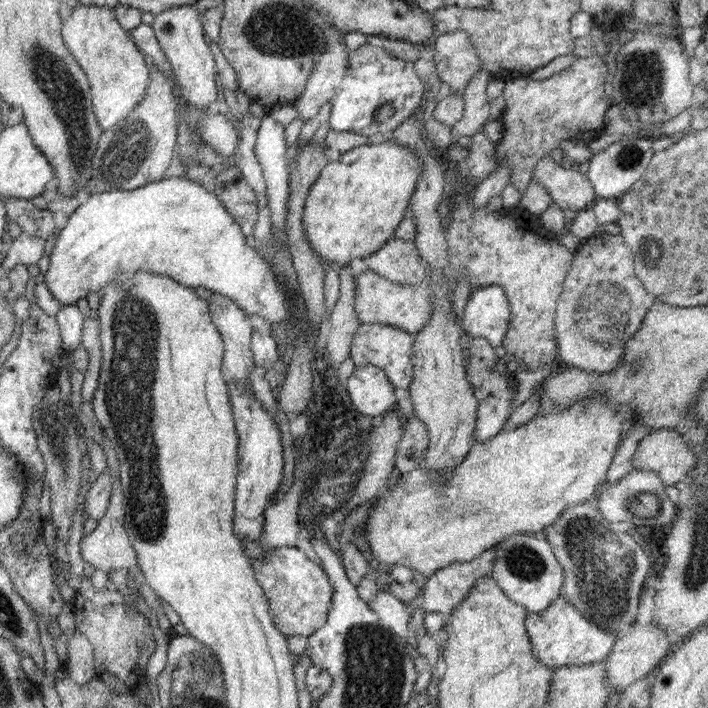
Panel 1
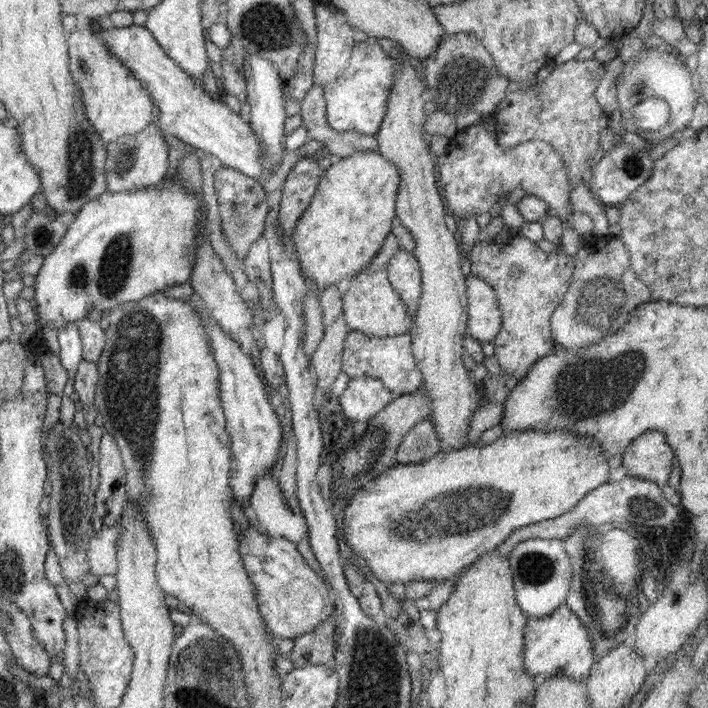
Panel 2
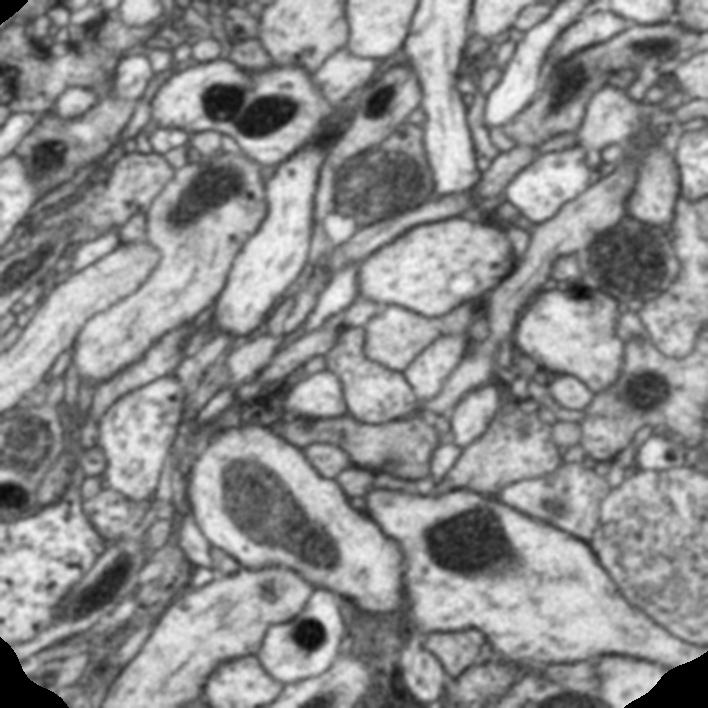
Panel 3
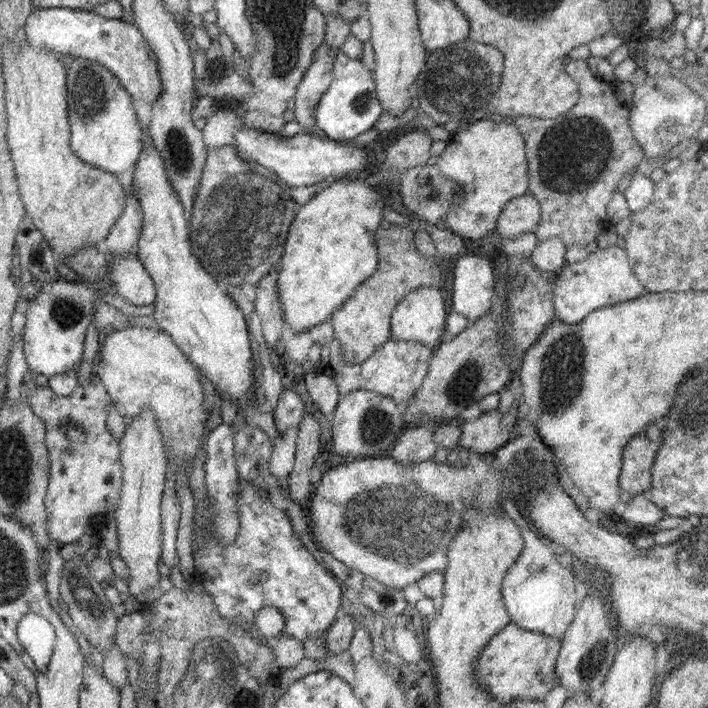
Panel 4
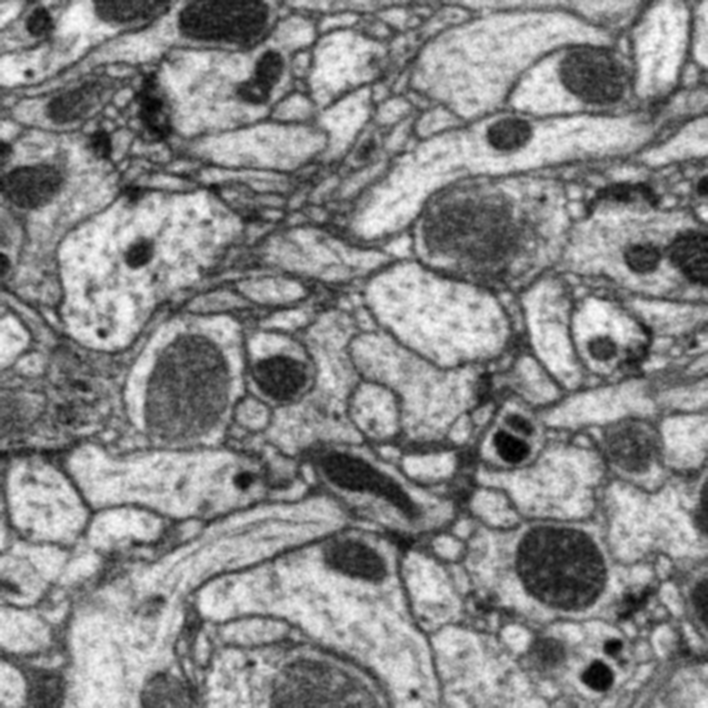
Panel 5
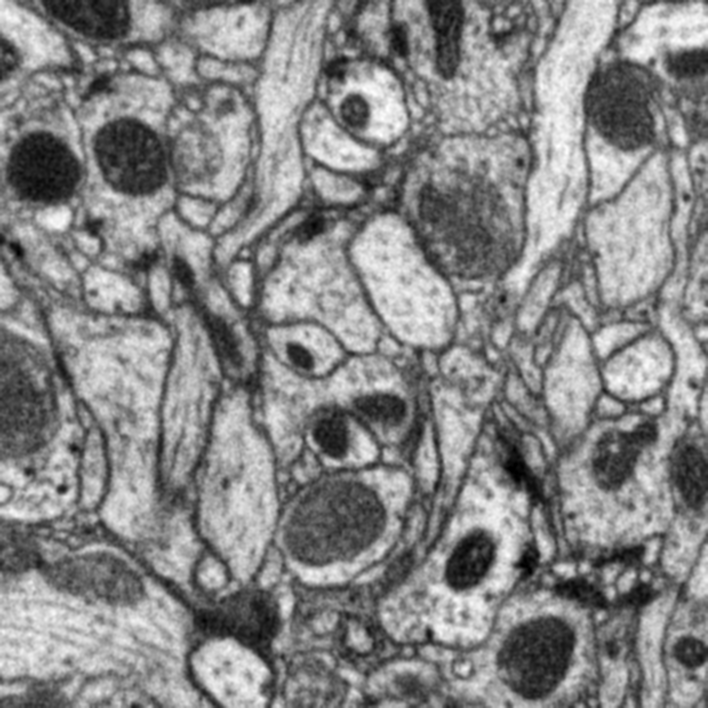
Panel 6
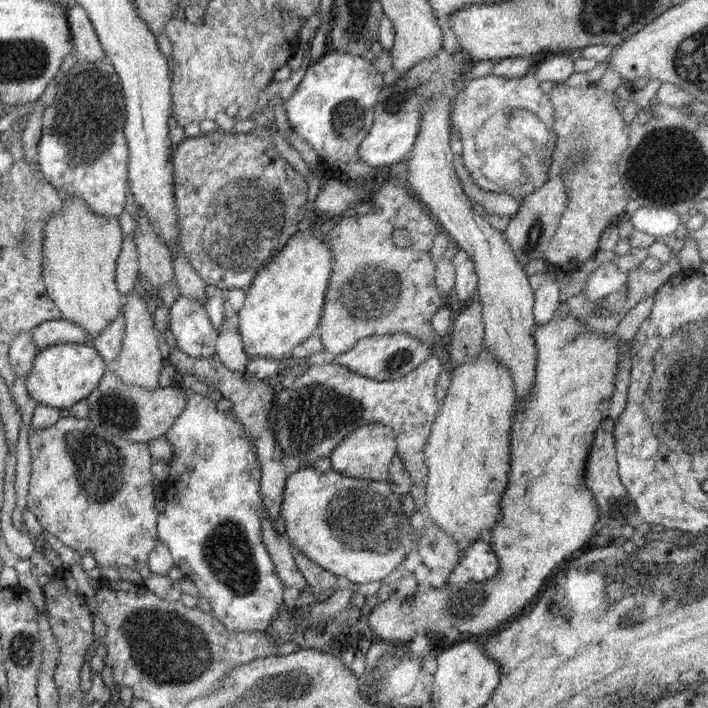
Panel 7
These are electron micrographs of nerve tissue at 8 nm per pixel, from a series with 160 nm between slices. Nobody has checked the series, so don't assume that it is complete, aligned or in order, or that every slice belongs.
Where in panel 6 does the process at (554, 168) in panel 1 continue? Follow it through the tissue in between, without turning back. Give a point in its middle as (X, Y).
(209, 149)

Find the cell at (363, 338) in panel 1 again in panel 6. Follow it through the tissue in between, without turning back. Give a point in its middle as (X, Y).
(367, 386)

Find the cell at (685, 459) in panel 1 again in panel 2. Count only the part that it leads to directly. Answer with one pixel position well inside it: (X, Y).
(650, 457)

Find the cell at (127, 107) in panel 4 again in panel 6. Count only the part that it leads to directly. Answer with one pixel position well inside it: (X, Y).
(623, 125)

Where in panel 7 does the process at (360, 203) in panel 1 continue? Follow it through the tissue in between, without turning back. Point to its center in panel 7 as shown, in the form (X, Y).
(284, 304)

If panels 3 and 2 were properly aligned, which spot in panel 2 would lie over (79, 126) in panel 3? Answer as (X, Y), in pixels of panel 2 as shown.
(3, 420)

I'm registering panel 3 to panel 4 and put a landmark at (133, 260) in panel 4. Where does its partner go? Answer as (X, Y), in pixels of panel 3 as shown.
(285, 124)

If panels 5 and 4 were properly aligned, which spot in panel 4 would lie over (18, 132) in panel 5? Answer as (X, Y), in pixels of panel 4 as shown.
(119, 681)

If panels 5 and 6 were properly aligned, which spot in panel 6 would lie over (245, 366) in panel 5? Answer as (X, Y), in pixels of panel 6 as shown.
(345, 463)

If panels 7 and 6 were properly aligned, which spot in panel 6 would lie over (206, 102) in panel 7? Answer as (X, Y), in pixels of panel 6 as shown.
(501, 102)

